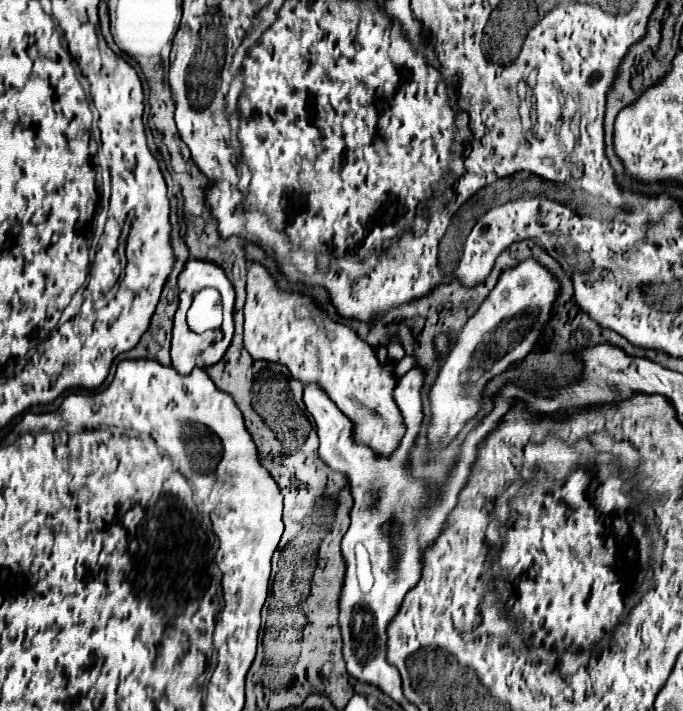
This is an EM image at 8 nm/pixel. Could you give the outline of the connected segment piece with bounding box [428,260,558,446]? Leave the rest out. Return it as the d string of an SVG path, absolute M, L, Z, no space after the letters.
M524 260L516 268L502 272L496 288L458 334L456 346L432 386L432 426L428 428L428 438L434 446L450 442L466 420L478 412L478 406L472 406L472 396L478 400L490 378L522 360L532 350L538 334L544 330L556 294L556 278L536 260Z

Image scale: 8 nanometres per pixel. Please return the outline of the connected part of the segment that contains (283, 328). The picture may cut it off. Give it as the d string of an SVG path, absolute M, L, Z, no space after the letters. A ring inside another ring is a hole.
M254 262L248 268L246 292L244 346L250 356L284 364L302 384L318 384L344 416L350 418L354 442L368 446L378 456L390 456L406 432L402 414L392 396L398 384L394 372L396 362L386 360L380 364L376 350L368 342L358 338L348 326L332 322L326 312L314 306L312 298L278 290L262 264Z

